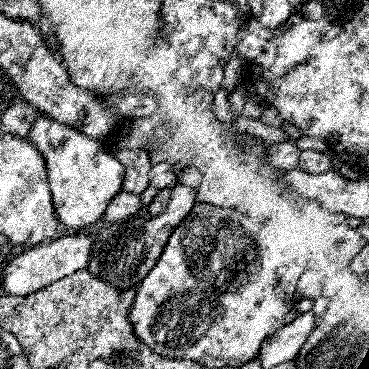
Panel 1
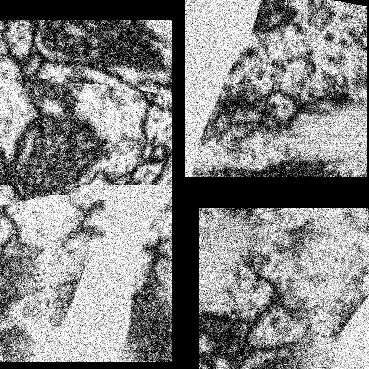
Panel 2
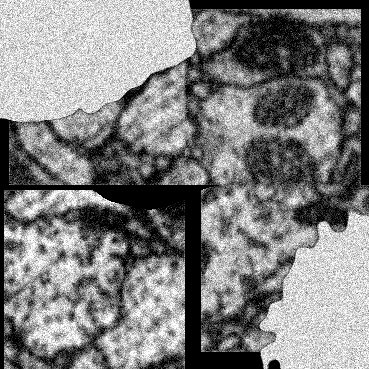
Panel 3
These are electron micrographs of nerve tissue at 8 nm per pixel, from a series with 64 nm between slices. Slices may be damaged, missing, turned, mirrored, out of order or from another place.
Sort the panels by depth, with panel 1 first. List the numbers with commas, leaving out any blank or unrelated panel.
1, 3, 2

